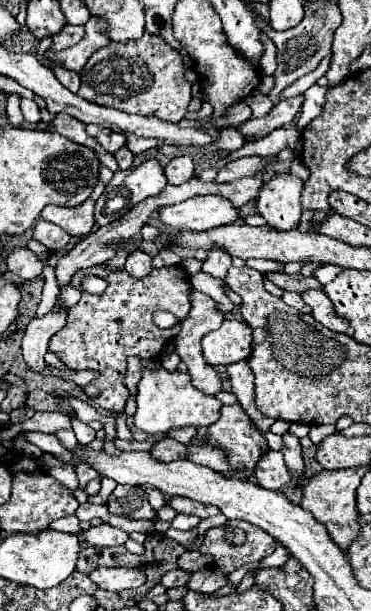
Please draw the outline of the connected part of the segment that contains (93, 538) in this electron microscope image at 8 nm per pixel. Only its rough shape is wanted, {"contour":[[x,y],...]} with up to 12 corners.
{"contour":[[109,523],[83,531],[79,539],[89,545],[123,545],[129,535]]}

